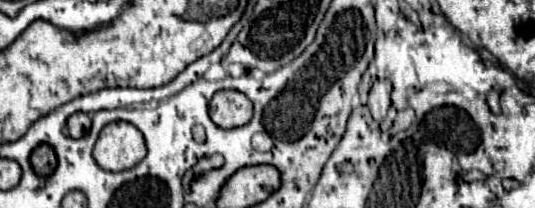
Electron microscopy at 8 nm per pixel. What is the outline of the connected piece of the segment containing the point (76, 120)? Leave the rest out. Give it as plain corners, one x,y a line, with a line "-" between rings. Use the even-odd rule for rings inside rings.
74,113
74,115
68,119
70,137
74,137
74,139
84,137
84,135
90,131
90,125
92,125
92,119
90,119
88,113

